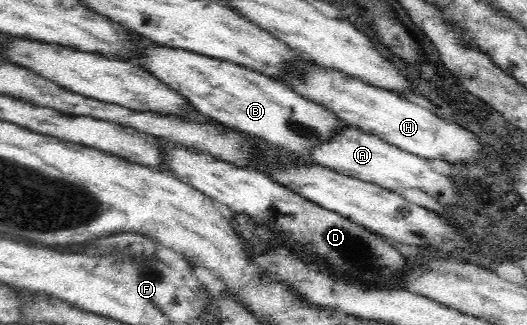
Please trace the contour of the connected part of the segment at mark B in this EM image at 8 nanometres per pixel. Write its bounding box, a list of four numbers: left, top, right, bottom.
[137,39,348,155]

